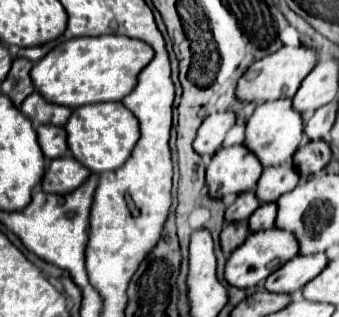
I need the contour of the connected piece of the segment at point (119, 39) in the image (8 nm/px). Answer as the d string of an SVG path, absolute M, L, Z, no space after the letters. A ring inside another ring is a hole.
M122 35L76 37L42 57L32 67L30 77L46 101L76 109L86 103L122 101L134 89L138 73L152 61L152 57L152 47L138 39Z

